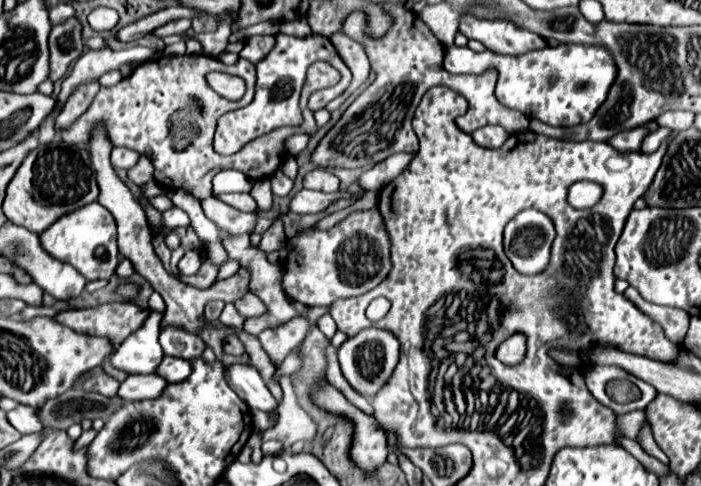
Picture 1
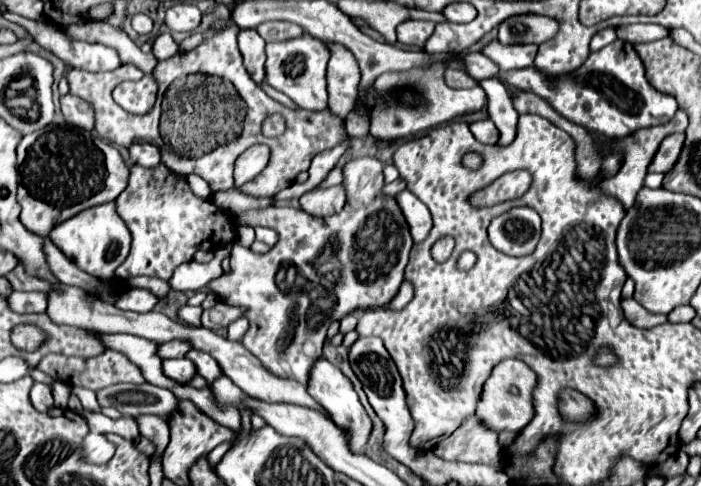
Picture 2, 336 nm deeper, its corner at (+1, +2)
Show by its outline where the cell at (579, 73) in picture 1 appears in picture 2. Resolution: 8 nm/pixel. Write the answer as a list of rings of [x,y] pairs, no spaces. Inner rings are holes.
[[[616,40],[606,48],[592,52],[588,60],[568,76],[546,78],[534,66],[530,66],[504,72],[502,80],[520,90],[534,92],[546,98],[570,122],[586,126],[588,130],[600,132],[610,138],[622,138],[634,134],[640,128],[666,124],[678,110],[678,104],[672,96],[660,94],[648,84],[644,76],[644,64],[630,48],[630,44],[622,40]]]

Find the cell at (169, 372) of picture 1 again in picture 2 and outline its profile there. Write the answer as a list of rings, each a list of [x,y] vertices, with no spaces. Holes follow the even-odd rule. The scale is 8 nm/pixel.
[[[190,350],[186,356],[196,364],[198,374],[208,380],[208,387],[212,385],[212,382],[214,382],[216,378],[222,376],[222,370],[220,370],[218,362],[216,362],[210,354],[204,354],[202,350]]]

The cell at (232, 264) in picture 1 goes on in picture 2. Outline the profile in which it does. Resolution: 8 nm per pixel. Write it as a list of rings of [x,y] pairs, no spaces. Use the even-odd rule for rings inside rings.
[[[170,340],[158,346],[158,356],[160,358],[184,358],[188,354],[188,350],[192,350],[190,342],[184,340]]]

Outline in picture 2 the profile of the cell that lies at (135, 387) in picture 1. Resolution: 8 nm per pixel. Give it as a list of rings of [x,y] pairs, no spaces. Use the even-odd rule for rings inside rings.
[[[188,358],[164,360],[162,370],[168,378],[172,378],[176,382],[182,382],[182,384],[188,384],[196,374],[196,366],[192,366],[192,360],[188,360]]]

